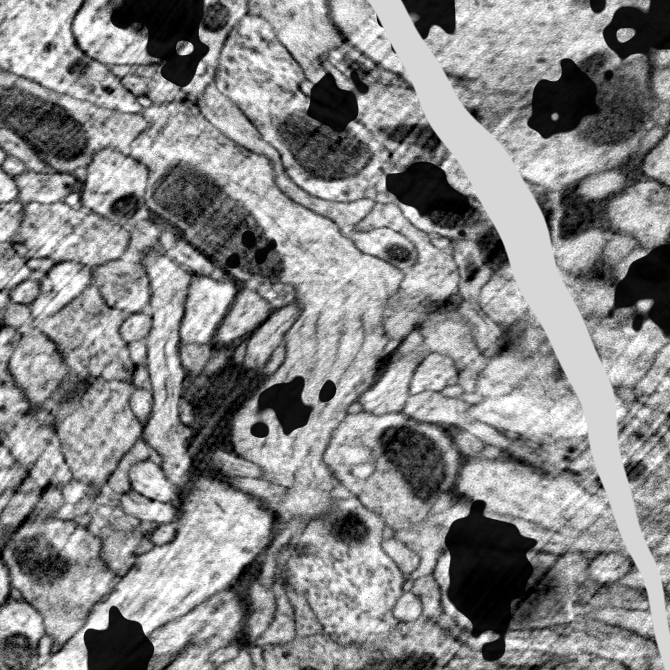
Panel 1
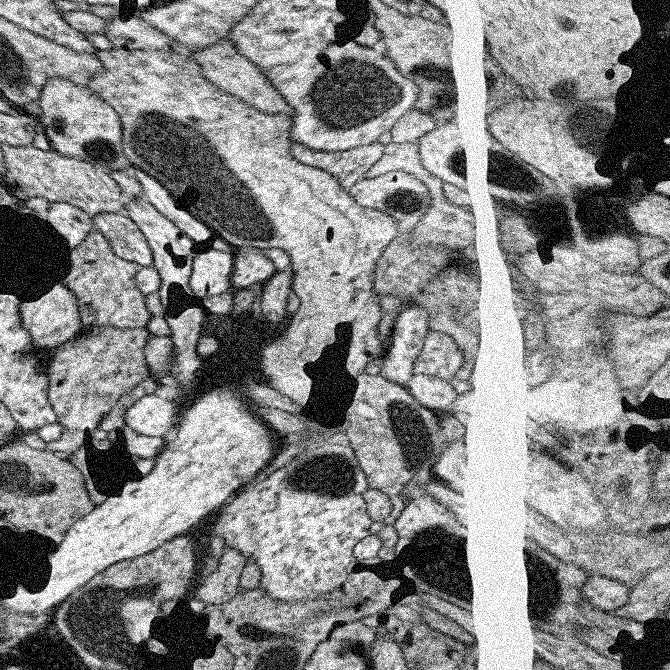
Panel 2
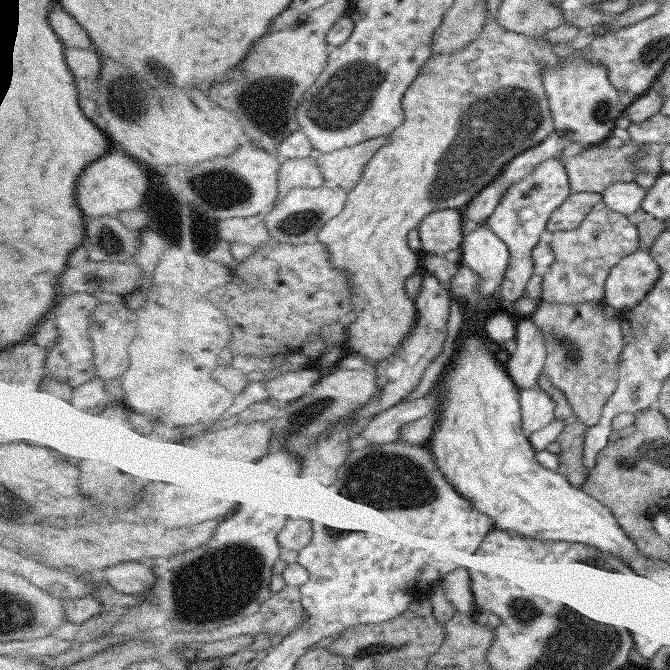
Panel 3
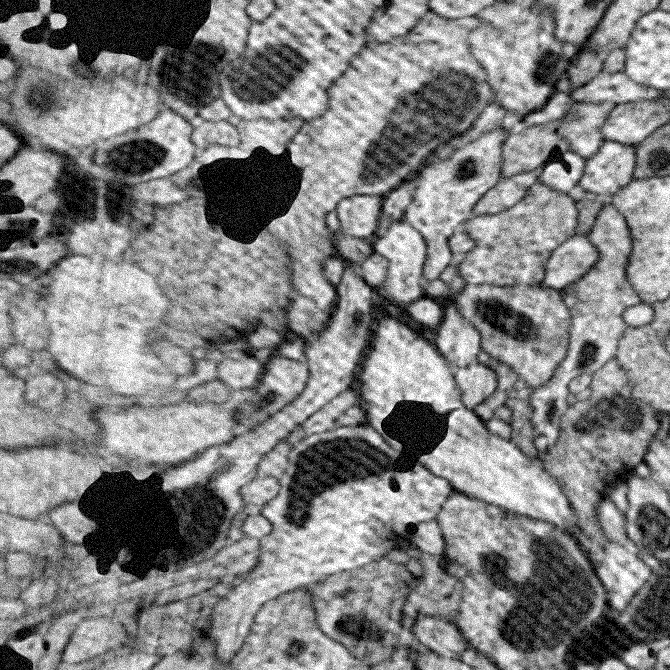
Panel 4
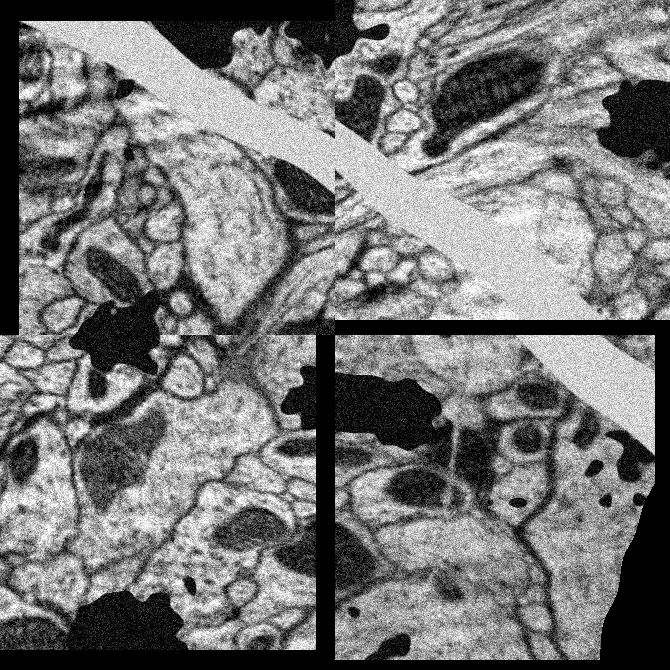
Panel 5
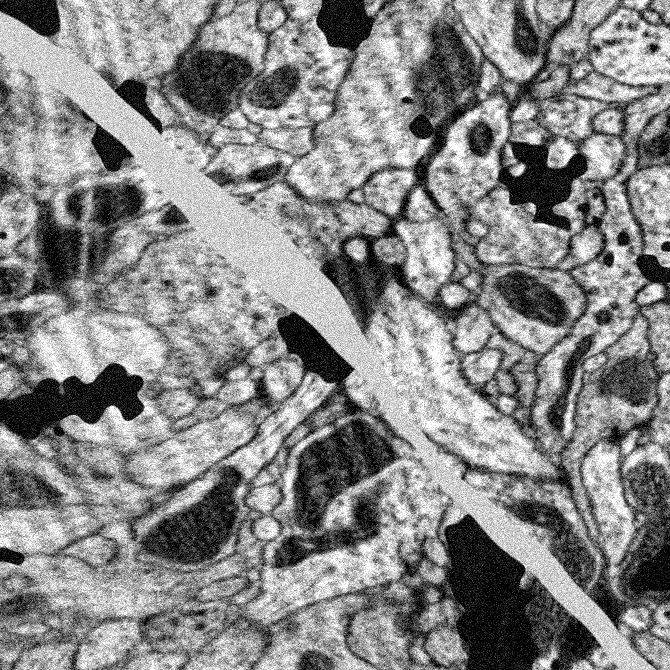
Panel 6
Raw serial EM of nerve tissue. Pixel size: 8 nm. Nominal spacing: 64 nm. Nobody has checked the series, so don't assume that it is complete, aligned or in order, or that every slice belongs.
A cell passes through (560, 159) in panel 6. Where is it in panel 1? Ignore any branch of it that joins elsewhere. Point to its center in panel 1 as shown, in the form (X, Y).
(69, 279)

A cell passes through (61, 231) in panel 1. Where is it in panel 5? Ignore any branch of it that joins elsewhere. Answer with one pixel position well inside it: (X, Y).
(53, 378)

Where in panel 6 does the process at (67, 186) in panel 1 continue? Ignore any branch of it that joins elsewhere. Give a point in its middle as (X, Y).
(596, 86)

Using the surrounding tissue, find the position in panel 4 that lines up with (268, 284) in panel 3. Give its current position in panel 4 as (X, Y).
(193, 243)

